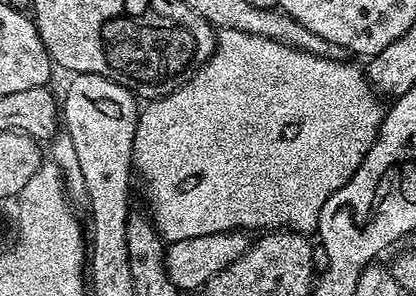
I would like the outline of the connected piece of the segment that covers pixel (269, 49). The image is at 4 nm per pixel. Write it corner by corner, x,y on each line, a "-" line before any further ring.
238,27
224,28
216,36
213,55
179,89
159,99
148,100
140,108
133,142
133,165
136,174
145,182
145,195
149,198
148,214
166,244
187,241
187,237
207,237
213,233
243,231
246,233
269,233
274,229
288,229
309,233
316,228
317,218
331,197
361,168
363,157
371,149
381,130
386,108
377,104
378,92
369,81
368,74
344,58
328,59
315,53
300,51
286,43
271,41
262,35
240,31

